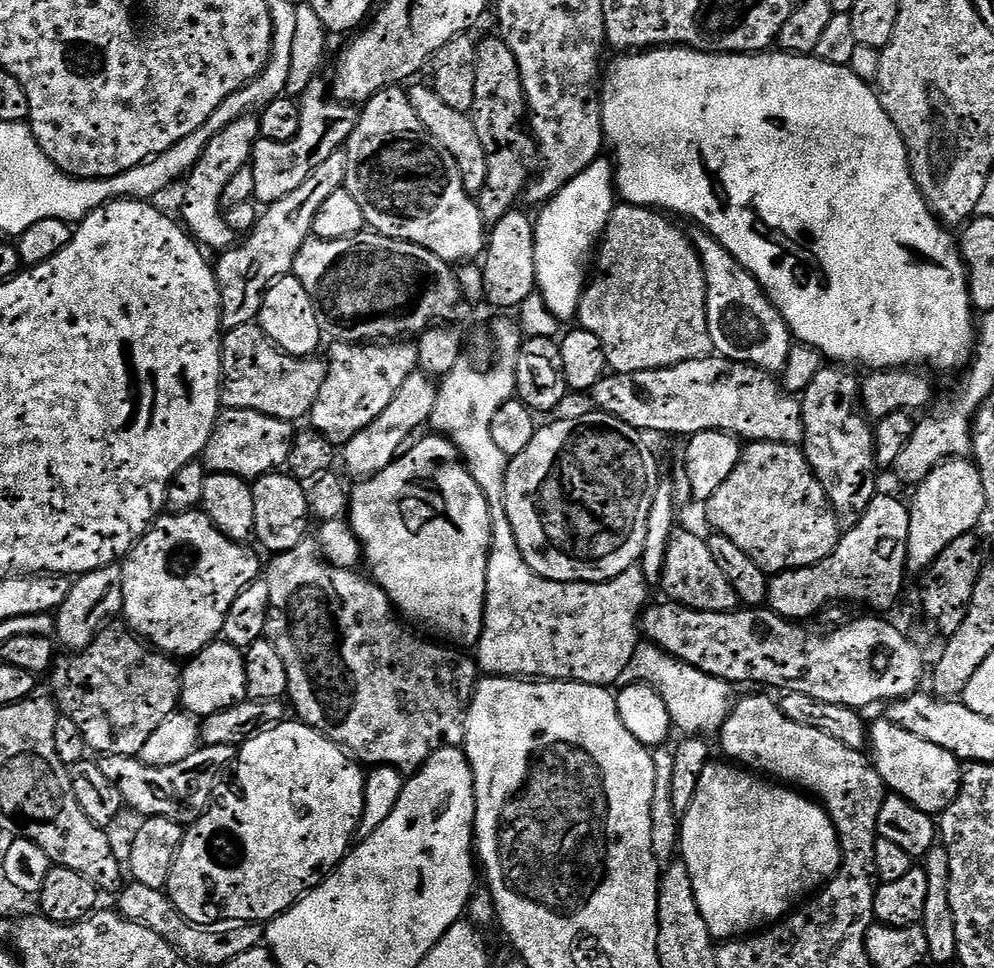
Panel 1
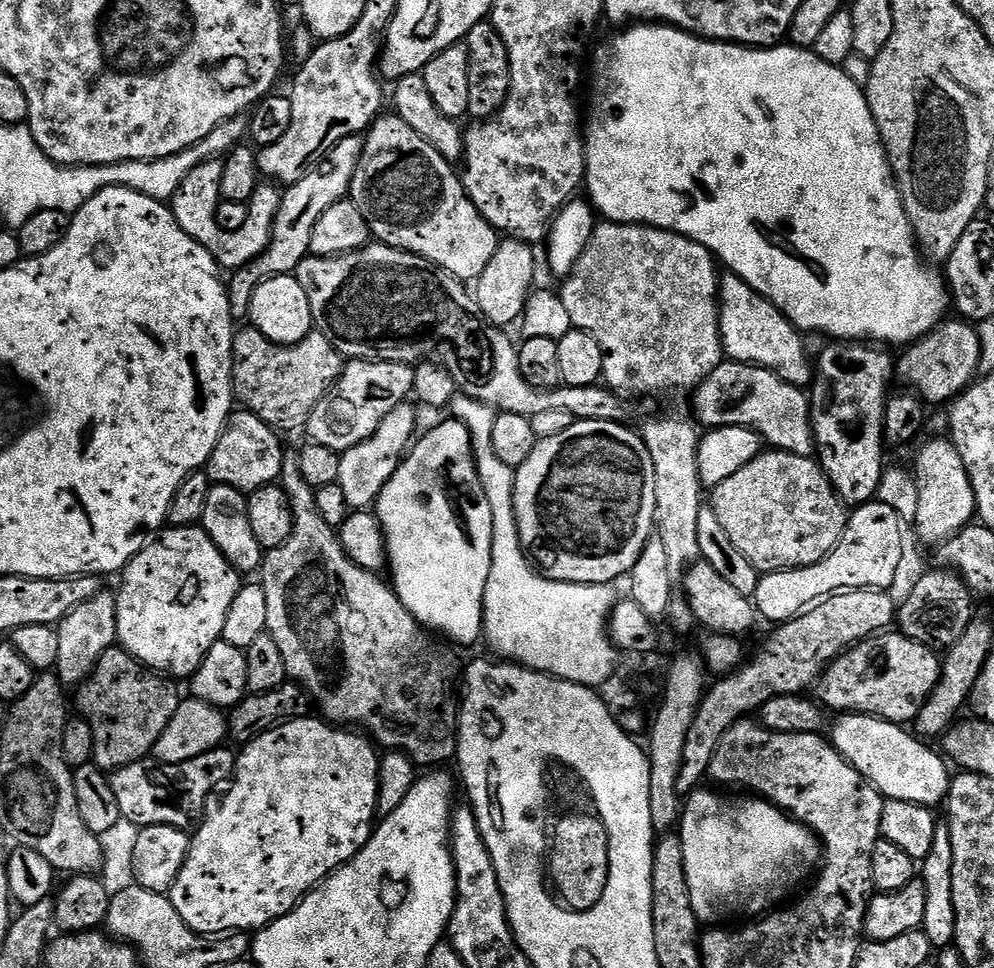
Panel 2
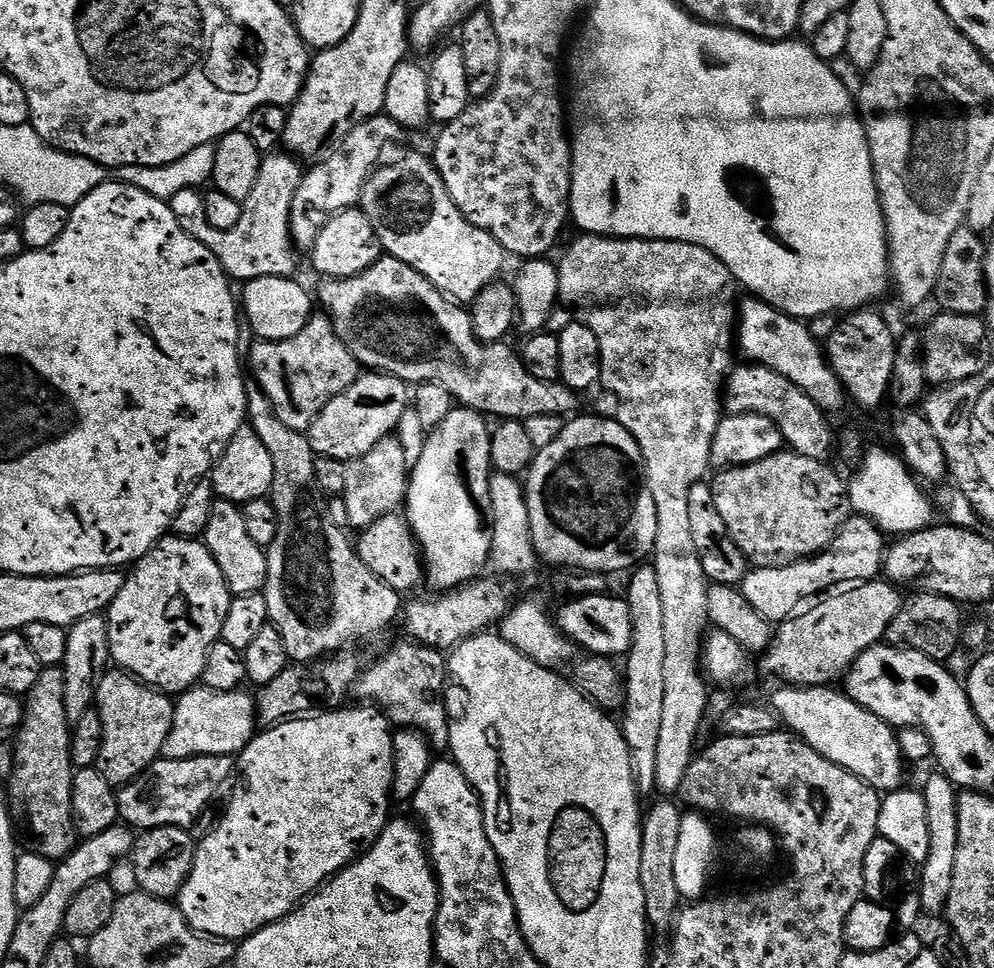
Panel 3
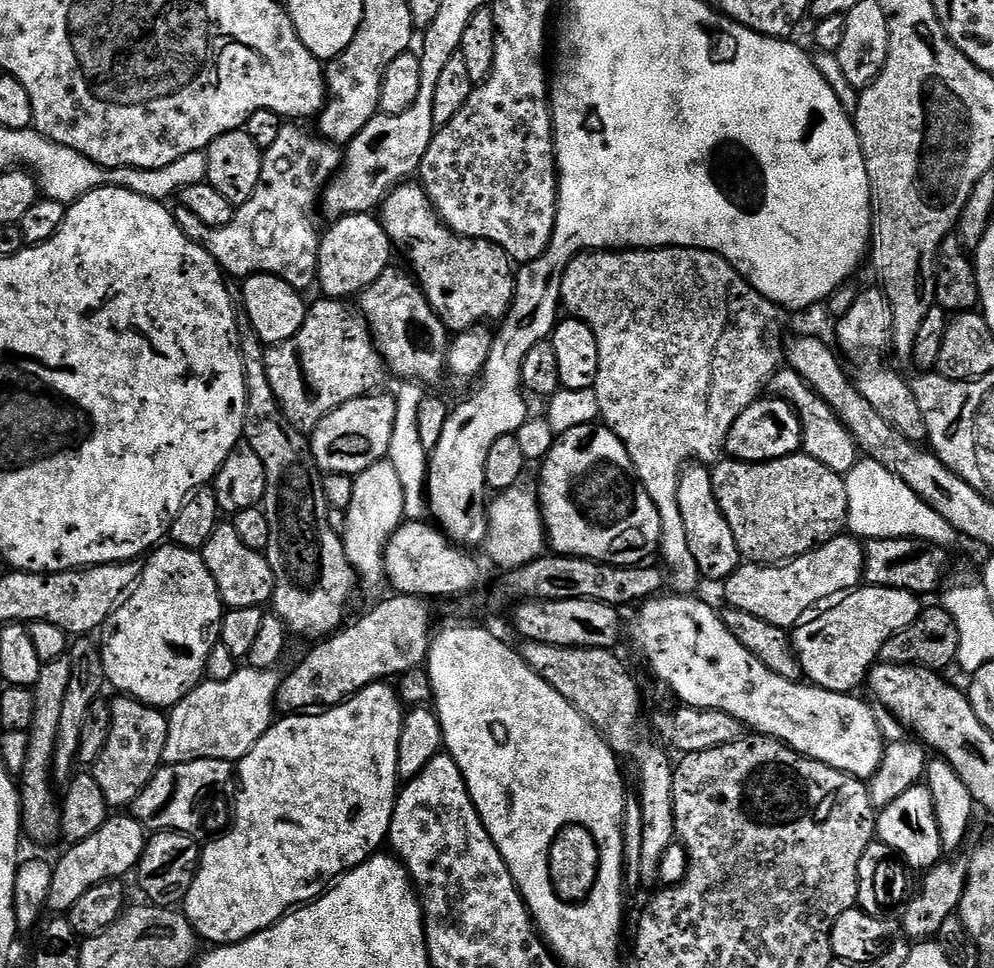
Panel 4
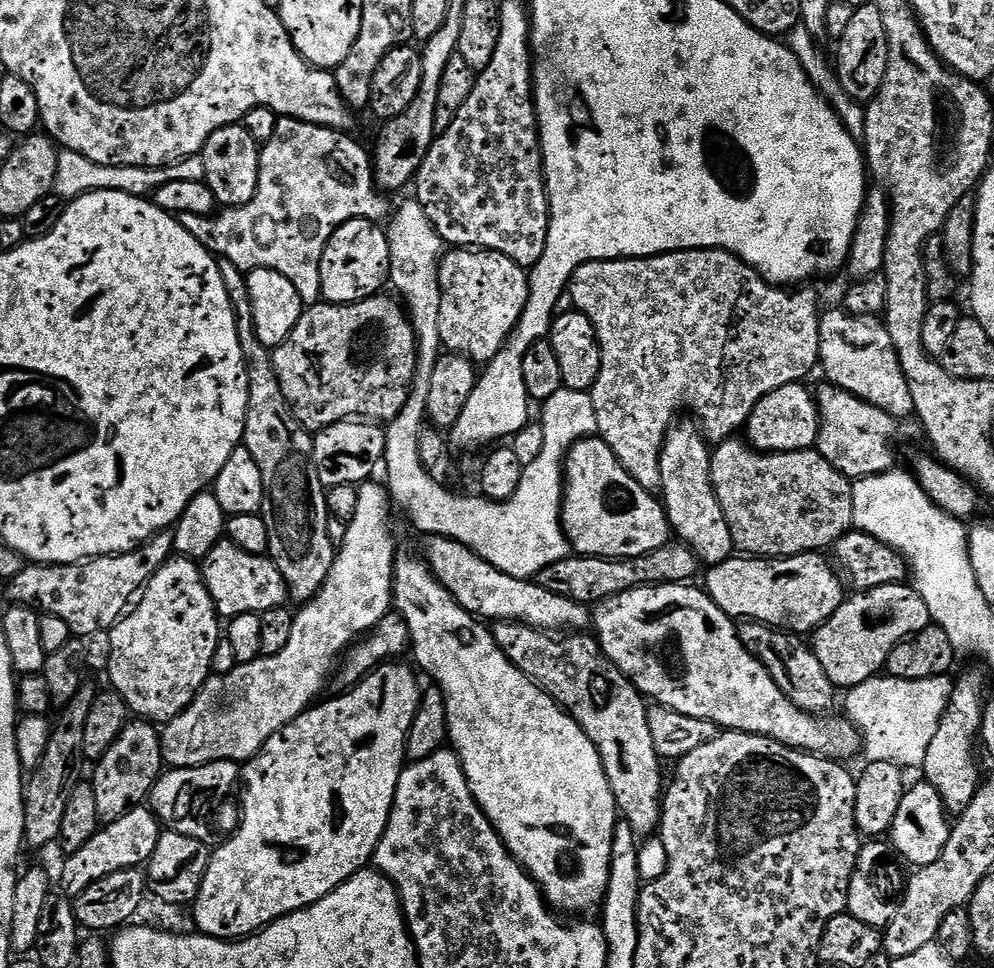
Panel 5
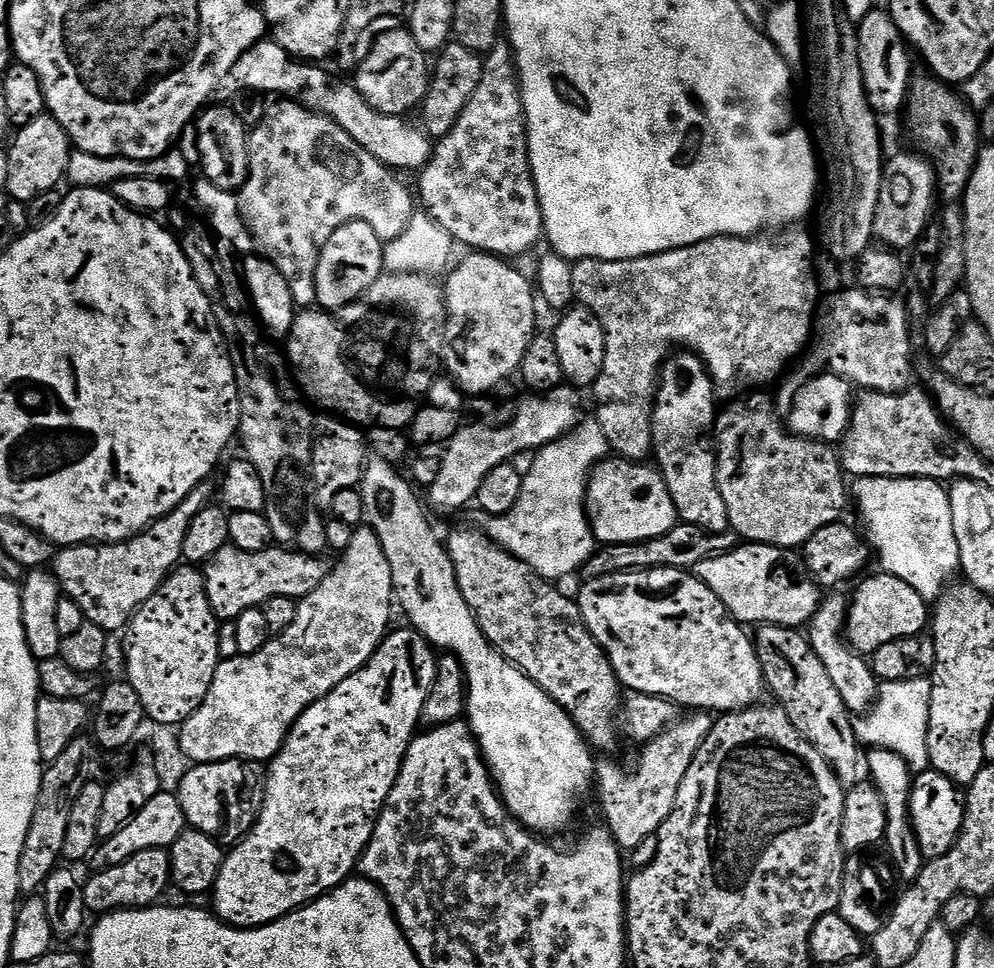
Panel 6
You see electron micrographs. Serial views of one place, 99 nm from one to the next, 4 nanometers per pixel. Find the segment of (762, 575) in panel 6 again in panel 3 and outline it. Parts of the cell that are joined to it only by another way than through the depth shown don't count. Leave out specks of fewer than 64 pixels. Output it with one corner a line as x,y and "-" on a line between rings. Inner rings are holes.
852,514
836,535
836,539
823,552
790,566
752,568
744,574
742,591
746,600
762,618
769,622
783,622
797,615
798,609
813,598
823,597
841,586
856,586
861,582
877,579
884,567
885,551
885,533
877,528
873,520

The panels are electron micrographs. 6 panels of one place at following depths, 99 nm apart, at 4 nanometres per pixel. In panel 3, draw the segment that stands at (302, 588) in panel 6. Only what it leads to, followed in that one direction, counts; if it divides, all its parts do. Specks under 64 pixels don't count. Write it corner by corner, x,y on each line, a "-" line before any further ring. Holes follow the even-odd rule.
213,499
210,522
206,522
202,542
210,550
214,562
218,562
218,570
222,570
228,591
233,597
264,591
268,577
268,553
247,533
241,505
229,500

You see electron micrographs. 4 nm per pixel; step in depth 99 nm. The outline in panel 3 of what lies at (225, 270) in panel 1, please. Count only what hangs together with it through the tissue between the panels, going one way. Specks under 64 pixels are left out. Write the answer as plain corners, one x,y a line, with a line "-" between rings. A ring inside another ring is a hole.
383,114
374,116
350,130
348,137
335,151
313,163
305,171
304,179
298,186
298,194
294,194
294,206
290,214
292,243
301,253
311,253
320,227
328,221
329,216
359,205
362,190
381,163
380,155
383,154
388,140
396,140
399,136
402,136
402,130
390,117

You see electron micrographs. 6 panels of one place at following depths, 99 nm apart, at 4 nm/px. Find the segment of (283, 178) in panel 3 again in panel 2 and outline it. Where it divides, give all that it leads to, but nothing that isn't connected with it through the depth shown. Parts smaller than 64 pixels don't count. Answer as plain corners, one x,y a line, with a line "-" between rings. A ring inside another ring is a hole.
193,174
182,178
182,186
172,195
170,207
178,226
190,234
224,270
245,268
251,260
263,253
264,249
272,243
272,227
280,209
281,189
276,186
260,186
256,189
254,197
254,210
249,211
246,222
239,230
222,230
216,224
216,208
221,202
220,177
200,176

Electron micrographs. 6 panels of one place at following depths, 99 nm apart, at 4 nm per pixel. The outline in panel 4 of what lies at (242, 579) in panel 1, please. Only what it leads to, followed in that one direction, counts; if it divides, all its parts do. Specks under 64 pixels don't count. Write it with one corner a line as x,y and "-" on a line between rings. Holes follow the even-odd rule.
179,546
164,547
157,547
147,557
148,565
141,576
139,573
138,586
131,589
127,599
102,625
104,644
102,640
99,649
105,681
109,685
112,683
117,693
141,700
149,708
171,710
205,679
208,655
214,646
213,641
208,641
208,631
212,627
213,631
221,623
226,605
199,551

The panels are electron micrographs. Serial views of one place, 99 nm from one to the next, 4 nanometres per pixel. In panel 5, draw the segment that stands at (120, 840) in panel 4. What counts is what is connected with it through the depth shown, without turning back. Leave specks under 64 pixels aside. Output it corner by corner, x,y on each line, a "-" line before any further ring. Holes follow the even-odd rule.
133,810
122,818
118,818
116,824
103,825
100,831
94,834
94,838
90,838
90,842
86,842
86,846
82,846
82,850
71,853
65,859
68,861
65,862
64,869
60,872
59,891
69,898
75,898
82,894
82,890
86,890
86,886
106,878
106,874
118,874
118,870
130,870
131,868
140,868
147,865
148,860
154,854
154,846
158,846
161,831
160,820
156,813
151,810

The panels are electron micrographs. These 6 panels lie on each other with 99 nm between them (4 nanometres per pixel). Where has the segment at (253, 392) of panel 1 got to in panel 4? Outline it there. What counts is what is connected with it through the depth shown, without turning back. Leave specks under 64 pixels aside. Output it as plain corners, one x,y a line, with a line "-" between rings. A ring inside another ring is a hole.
320,298
308,309
308,317
294,338
281,344
271,345
265,351
264,365
266,378
276,403
280,405
284,419
297,426
315,426
334,408
342,407
346,402
357,400
360,396
375,393
376,388
386,377
386,365
380,355
367,327
355,311
347,308
347,303
336,298

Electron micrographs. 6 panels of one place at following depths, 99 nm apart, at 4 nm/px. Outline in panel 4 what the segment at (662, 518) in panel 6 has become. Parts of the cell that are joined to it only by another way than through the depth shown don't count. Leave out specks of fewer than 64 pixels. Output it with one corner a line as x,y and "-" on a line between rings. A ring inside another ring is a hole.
585,426
582,428
569,428
566,434
561,435
557,443
552,446
552,453
545,456
542,461
544,467
544,496
542,492
542,515
544,517
544,530
551,547
558,550
562,556
587,556
603,564
643,564
649,559
648,556
657,551
660,539
660,520
654,510
654,502
648,500
646,490
641,486
636,471
632,468
630,454
624,450
622,438
614,434
614,430
603,426

